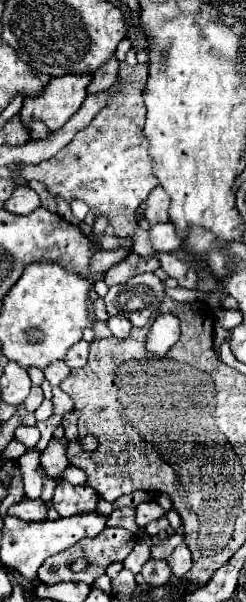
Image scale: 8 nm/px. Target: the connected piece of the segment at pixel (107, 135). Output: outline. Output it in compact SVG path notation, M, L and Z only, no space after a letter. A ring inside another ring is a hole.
M120 64L120 74L126 78L126 86L110 100L110 104L84 128L74 140L60 152L40 166L24 166L20 176L24 180L42 182L48 192L64 200L84 200L90 208L98 208L106 214L108 224L116 228L116 236L134 236L134 252L144 256L154 256L146 230L138 228L136 210L148 198L150 190L158 186L152 176L152 160L148 156L148 140L144 138L144 82L148 76L146 64Z

